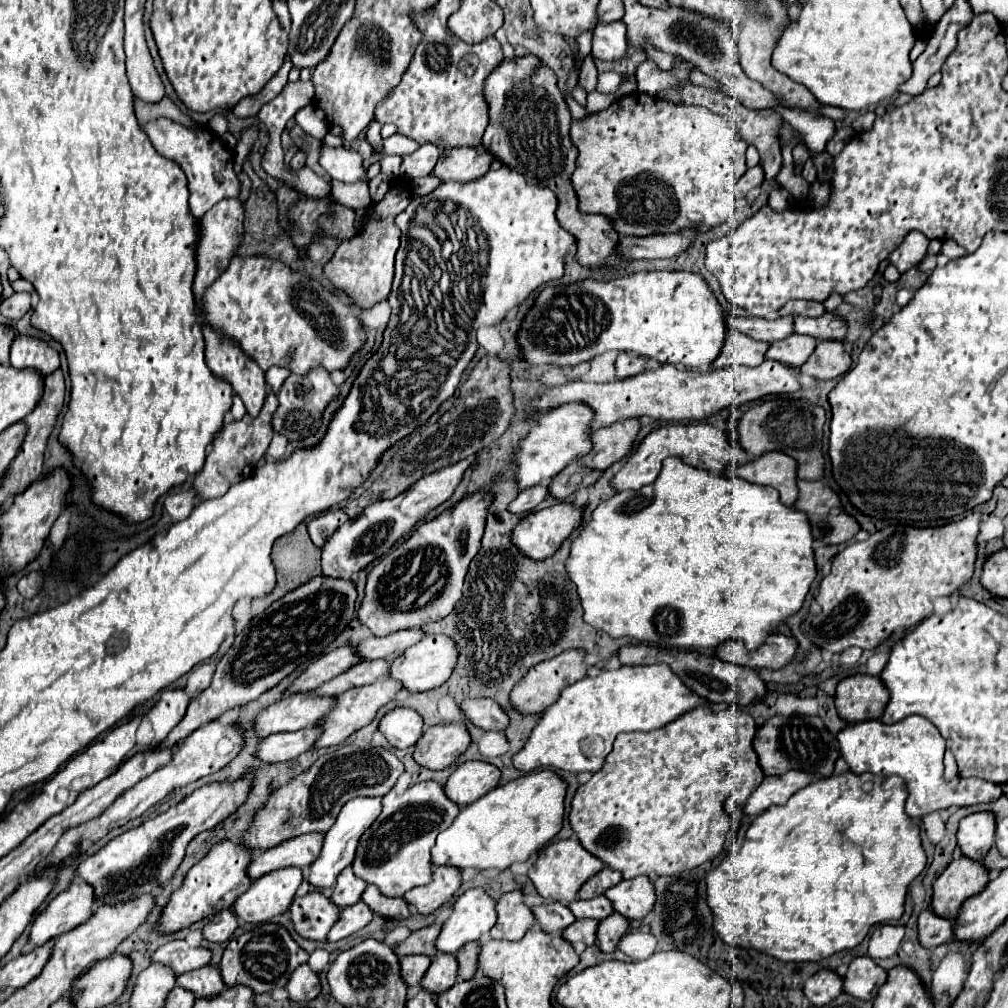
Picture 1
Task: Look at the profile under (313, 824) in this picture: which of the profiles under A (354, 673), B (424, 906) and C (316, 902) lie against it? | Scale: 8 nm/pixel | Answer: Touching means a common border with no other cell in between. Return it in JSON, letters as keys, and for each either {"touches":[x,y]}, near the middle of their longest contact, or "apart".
{"A":"apart","B":"apart","C":"apart"}

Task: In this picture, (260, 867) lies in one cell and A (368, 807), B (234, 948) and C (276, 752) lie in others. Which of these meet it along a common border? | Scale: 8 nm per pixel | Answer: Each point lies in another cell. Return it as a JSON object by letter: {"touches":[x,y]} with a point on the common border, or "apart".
{"A":{"touches":[317,855]},"B":"apart","C":"apart"}

